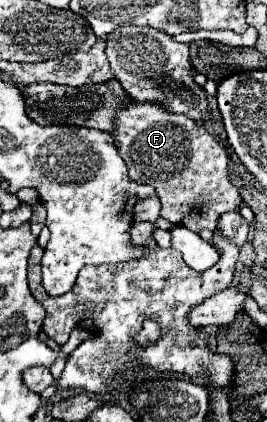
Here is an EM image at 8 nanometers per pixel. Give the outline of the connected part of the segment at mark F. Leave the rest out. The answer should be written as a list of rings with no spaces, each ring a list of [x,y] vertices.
[[[136,103],[120,113],[120,123],[114,129],[116,135],[116,145],[128,165],[128,173],[134,181],[154,185],[158,191],[158,197],[162,201],[162,217],[184,225],[192,231],[200,229],[214,229],[218,223],[218,217],[228,211],[238,211],[242,207],[242,197],[240,189],[230,181],[228,173],[228,155],[226,149],[218,145],[218,141],[202,127],[196,125],[194,121],[188,121],[188,117],[180,117],[174,113],[168,113],[160,109],[158,105],[148,105],[148,103]]]

